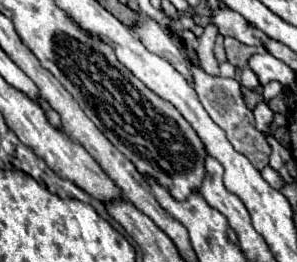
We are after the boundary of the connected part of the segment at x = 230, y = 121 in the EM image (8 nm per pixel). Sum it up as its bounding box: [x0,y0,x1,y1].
[191,66,271,170]

